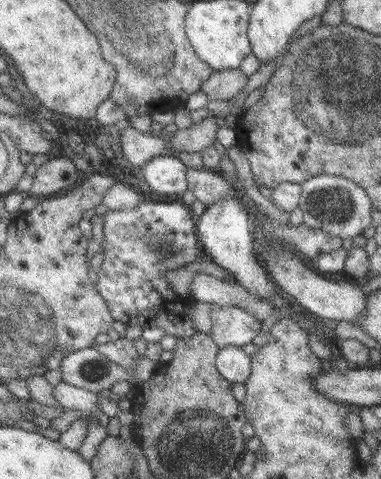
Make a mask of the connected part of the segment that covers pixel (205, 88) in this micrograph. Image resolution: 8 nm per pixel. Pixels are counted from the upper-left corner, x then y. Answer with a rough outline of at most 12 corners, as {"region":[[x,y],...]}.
{"region":[[240,67],[213,73],[200,85],[210,101],[240,93],[248,75]]}

